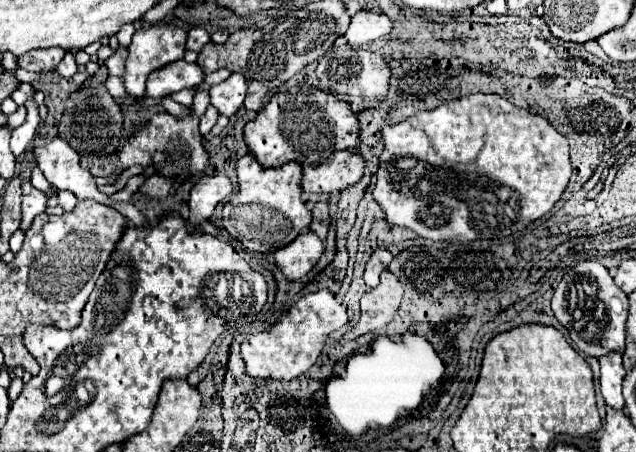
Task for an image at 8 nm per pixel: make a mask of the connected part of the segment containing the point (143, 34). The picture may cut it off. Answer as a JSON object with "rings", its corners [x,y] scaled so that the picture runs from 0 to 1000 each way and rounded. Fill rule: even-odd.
{"rings":[[[241,55],[241,60],[215,64],[212,77],[209,77],[209,91],[203,100],[203,126],[200,126],[197,166],[193,166],[200,206],[209,210],[209,215],[225,215],[228,179],[231,179],[231,170],[241,153],[250,153],[263,139],[288,131],[291,86],[294,86],[294,73],[285,60],[275,60],[275,55]]]}

